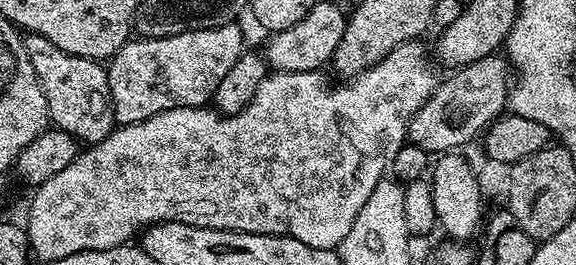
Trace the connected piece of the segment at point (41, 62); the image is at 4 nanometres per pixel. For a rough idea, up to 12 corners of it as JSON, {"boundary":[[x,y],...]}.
{"boundary":[[39,34],[22,43],[50,122],[82,144],[116,123],[107,67]]}

